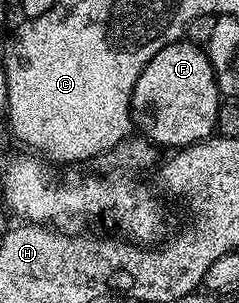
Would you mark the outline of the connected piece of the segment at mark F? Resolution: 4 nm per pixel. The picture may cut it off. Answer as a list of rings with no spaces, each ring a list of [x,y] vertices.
[[[179,39],[170,45],[165,45],[144,67],[140,79],[136,79],[134,94],[130,100],[132,121],[137,132],[147,141],[159,146],[167,145],[170,151],[185,149],[204,141],[211,136],[218,127],[218,107],[220,94],[218,84],[212,71],[210,56],[201,45],[194,45],[188,40]]]

